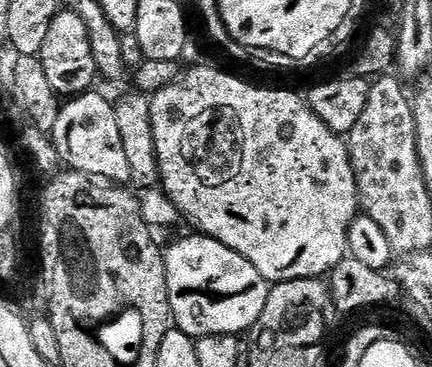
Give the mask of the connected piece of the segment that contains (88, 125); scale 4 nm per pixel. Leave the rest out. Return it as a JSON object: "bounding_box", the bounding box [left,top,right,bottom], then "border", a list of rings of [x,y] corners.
{"bounding_box":[50,93,130,185],"border":[[[81,93],[69,98],[58,113],[58,125],[50,133],[50,138],[60,154],[65,168],[81,171],[93,179],[117,185],[127,184],[130,180],[130,165],[122,150],[122,137],[118,134],[118,121],[114,121],[115,106],[107,103],[100,95]]]}

